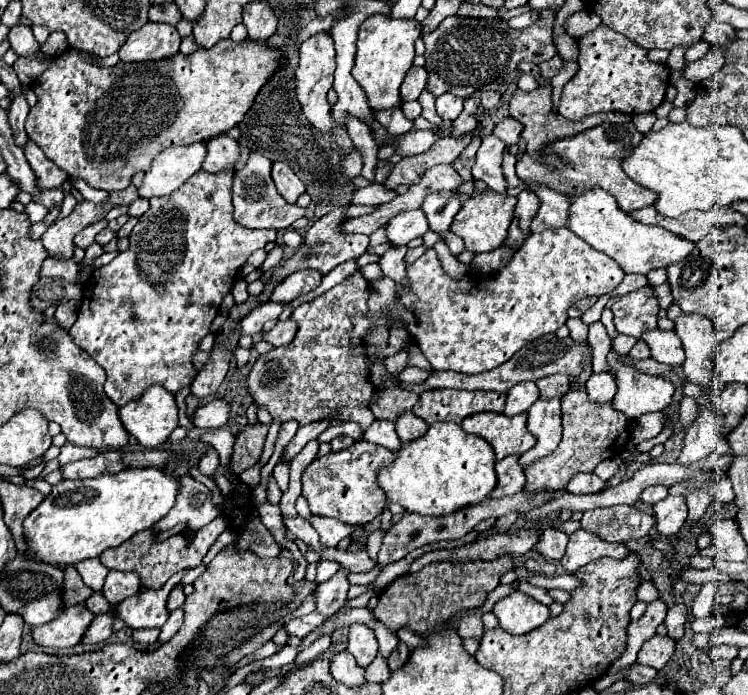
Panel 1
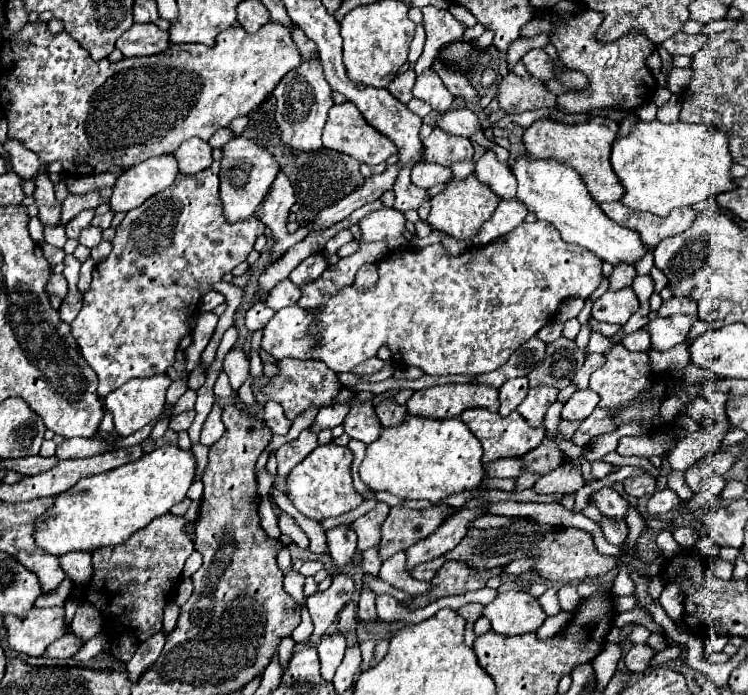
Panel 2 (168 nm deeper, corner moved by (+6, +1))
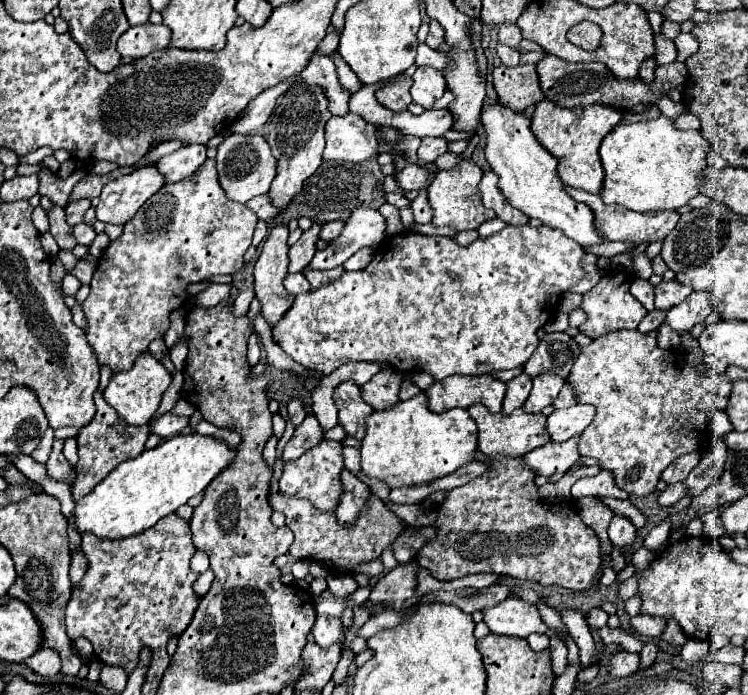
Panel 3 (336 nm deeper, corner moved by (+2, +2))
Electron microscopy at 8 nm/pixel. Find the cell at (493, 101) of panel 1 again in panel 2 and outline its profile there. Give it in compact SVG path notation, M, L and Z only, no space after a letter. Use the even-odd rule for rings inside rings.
M434 61L432 67L442 77L442 81L448 87L448 91L454 97L462 97L466 101L474 101L478 97L478 91L468 83L468 79L462 73L450 73L450 69L442 69L442 65L438 65L438 61Z

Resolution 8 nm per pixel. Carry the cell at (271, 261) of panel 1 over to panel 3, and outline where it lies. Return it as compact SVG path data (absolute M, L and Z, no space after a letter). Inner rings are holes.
M211 283L207 289L196 295L196 304L203 308L215 306L230 295L230 290L230 284Z

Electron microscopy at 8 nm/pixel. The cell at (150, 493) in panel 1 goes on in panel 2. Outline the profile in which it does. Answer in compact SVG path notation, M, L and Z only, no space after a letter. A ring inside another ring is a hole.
M172 445L160 447L130 465L84 477L72 489L56 495L48 513L34 523L34 541L40 549L56 557L70 551L92 553L100 547L120 545L134 531L166 515L172 505L180 503L194 479L196 459L190 451Z

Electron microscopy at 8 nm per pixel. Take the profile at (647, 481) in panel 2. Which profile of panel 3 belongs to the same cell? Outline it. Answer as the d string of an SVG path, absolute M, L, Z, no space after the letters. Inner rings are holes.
M614 330L608 332L608 336L592 340L588 346L580 348L566 384L572 386L578 404L596 406L592 424L580 434L578 440L580 456L596 458L602 470L614 474L618 488L638 496L652 494L664 468L668 468L668 464L672 464L678 456L700 450L704 436L710 432L712 412L726 410L732 390L732 380L726 374L716 374L710 368L700 372L698 366L686 362L684 354L662 350L658 346L658 330L648 334L638 330Z

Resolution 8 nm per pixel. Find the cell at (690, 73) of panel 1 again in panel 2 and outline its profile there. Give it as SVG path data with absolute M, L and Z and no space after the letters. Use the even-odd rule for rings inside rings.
M686 67L686 69L672 69L672 73L668 77L668 89L678 95L678 93L682 93L686 89L690 79L692 79L692 69L690 67Z

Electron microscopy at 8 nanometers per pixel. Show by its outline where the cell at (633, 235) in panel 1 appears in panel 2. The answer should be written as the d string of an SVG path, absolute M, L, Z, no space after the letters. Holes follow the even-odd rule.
M528 157L516 159L516 163L510 169L518 179L518 199L524 201L528 209L536 213L538 219L554 223L554 227L560 231L566 243L580 245L596 253L602 261L610 265L636 265L636 261L640 261L648 251L652 251L640 239L640 233L616 225L616 221L606 217L606 213L592 199L586 183L574 169L558 165L556 161L532 161Z

